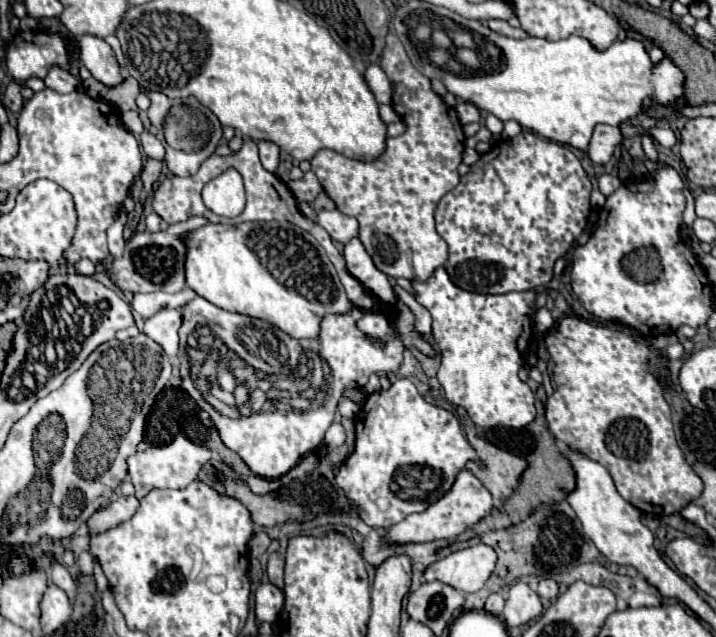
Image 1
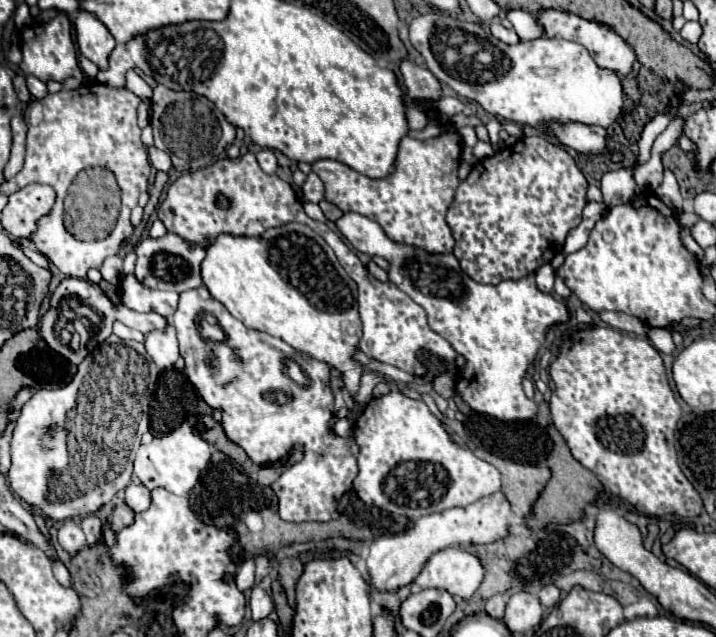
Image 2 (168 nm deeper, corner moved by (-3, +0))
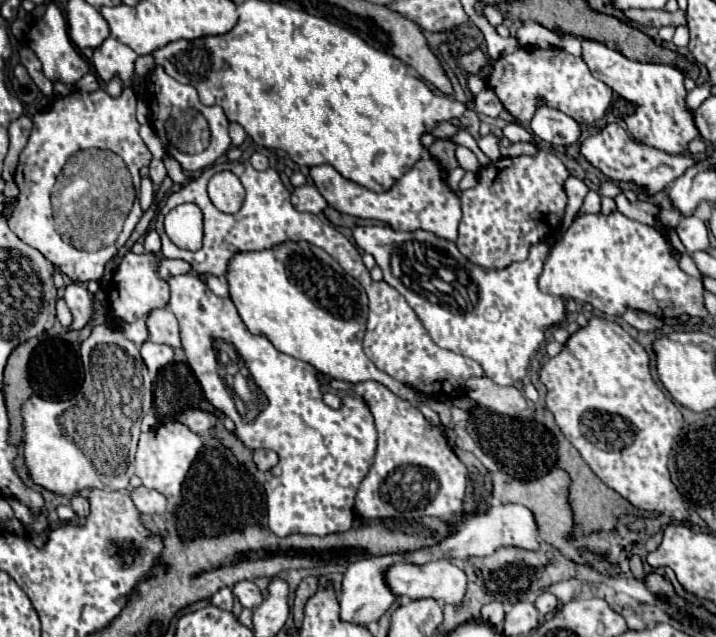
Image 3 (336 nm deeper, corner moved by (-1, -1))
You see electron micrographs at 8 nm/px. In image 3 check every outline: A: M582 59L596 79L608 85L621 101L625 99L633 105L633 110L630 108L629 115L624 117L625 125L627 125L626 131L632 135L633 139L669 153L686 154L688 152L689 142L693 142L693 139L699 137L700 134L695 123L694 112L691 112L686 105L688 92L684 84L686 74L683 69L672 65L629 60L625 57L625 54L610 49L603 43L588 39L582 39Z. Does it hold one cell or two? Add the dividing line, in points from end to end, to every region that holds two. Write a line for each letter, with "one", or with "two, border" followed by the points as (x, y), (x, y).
A: one

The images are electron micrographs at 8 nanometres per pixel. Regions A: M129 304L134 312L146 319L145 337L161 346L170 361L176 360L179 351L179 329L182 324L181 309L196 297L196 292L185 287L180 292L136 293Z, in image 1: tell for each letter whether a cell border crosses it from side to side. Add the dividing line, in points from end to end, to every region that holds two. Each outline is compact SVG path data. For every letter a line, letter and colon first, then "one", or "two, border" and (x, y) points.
A: two, border (180, 309), (163, 307), (146, 319)

